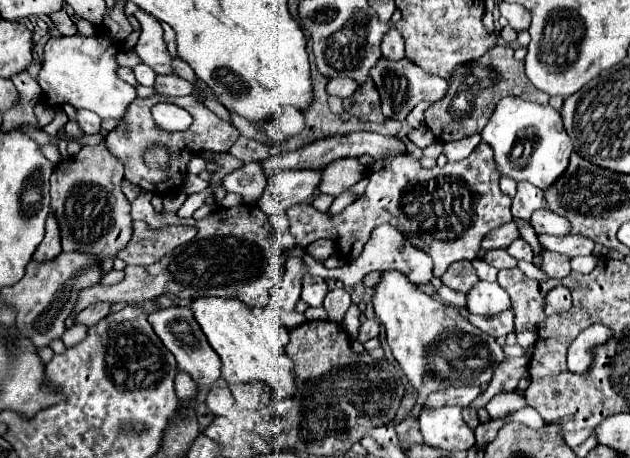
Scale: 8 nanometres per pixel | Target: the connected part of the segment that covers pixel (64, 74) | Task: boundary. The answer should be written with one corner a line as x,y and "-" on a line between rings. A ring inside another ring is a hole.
59,37
49,39
45,45
43,67
39,71
39,85
43,95
51,105
71,103
75,109
89,109
101,119
119,119
123,117
129,103
137,97
135,87
117,77
115,53
121,49
119,43
107,41
105,37

